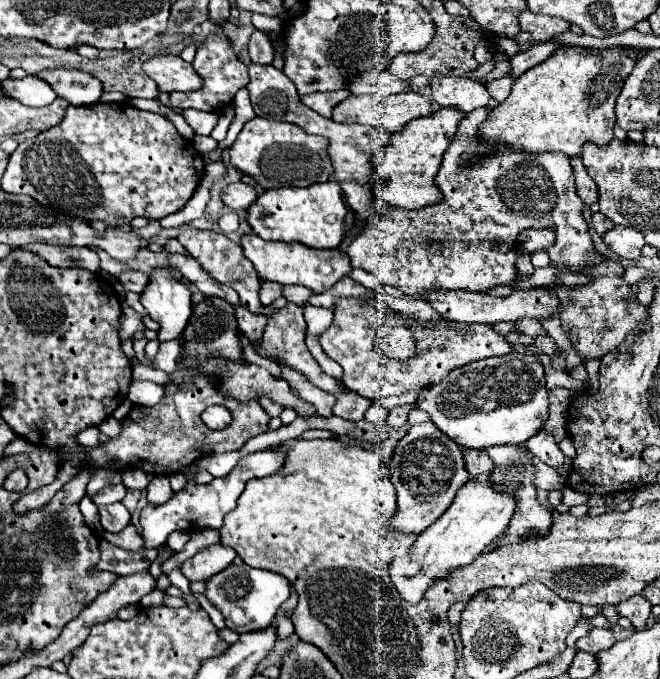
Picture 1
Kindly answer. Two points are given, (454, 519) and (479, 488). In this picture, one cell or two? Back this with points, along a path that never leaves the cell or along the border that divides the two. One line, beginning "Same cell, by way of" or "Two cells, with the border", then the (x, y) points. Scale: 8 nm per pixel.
Same cell, by way of (472, 507)

